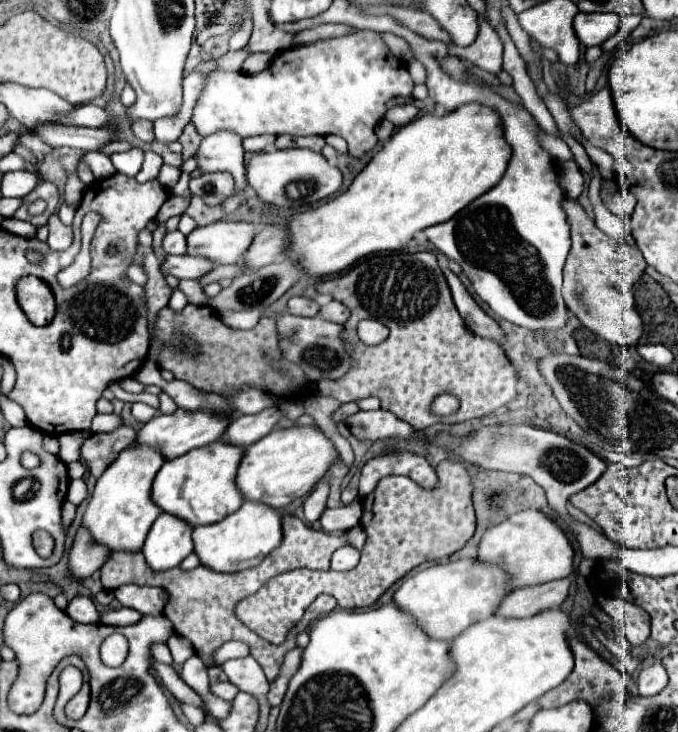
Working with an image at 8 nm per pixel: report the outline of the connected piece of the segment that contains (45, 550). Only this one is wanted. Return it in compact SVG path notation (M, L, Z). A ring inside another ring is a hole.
M35 532L33 534L33 546L37 544L37 552L43 556L43 558L47 558L49 554L51 554L51 550L53 550L53 538L49 536L49 534L41 534L41 532Z

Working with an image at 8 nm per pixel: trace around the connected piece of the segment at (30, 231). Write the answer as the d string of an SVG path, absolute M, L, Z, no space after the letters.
M5 218L3 224L1 224L3 230L11 232L11 234L17 234L17 236L25 236L25 238L33 238L35 236L35 228L31 222L23 222L23 220L17 220L17 218Z

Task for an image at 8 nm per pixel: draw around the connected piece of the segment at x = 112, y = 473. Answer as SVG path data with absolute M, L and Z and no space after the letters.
M149 448L123 450L113 464L107 466L103 476L97 480L93 496L83 514L83 528L89 530L95 542L107 546L111 552L139 552L145 536L161 510L151 502L151 482L165 460L161 454Z

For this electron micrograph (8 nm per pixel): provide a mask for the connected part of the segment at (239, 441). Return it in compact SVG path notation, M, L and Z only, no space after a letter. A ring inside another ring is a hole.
M275 406L267 408L259 414L237 416L237 418L233 418L233 422L229 422L221 442L237 446L237 448L247 448L247 446L255 444L257 440L261 440L263 436L267 436L275 428L279 418L281 418L281 412Z

